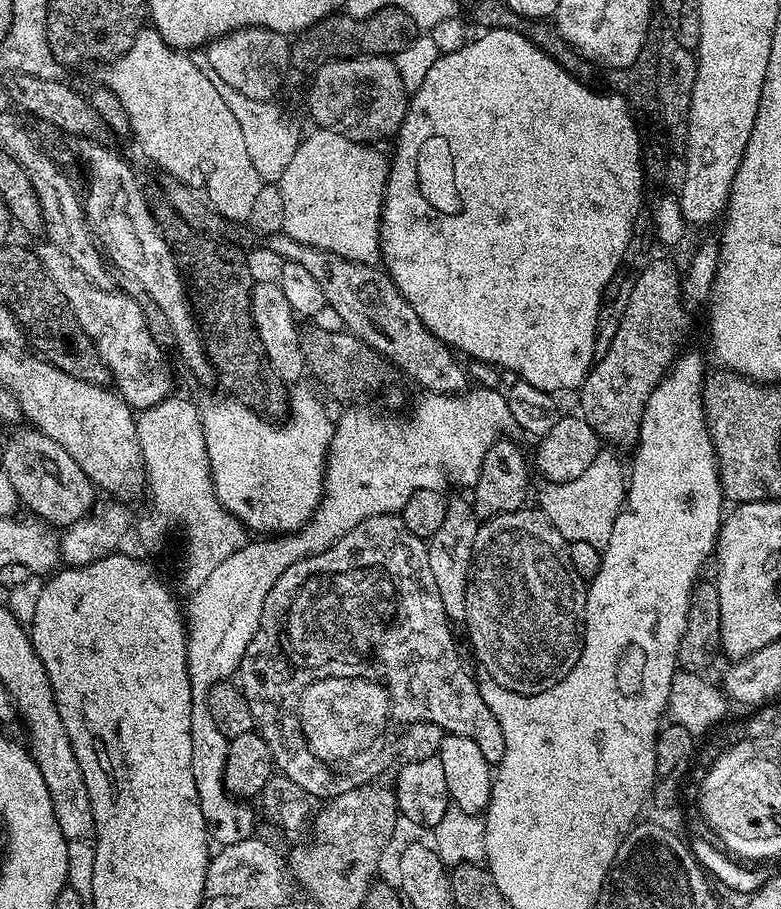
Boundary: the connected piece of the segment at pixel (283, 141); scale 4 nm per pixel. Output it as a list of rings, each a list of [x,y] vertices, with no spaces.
[[[205,63],[203,69],[206,78],[210,78],[214,90],[222,94],[222,102],[226,102],[226,106],[230,106],[230,110],[234,113],[234,119],[238,122],[242,138],[246,142],[246,151],[250,153],[250,162],[254,170],[258,170],[261,181],[280,181],[286,166],[290,166],[290,158],[294,158],[294,150],[298,150],[300,145],[302,131],[300,132],[299,126],[284,114],[276,102],[250,98],[247,94],[241,94],[234,86],[229,86],[218,75],[218,70],[213,64]]]

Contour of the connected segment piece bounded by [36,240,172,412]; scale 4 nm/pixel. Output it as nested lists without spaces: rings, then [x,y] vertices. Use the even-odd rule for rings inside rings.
[[[49,240],[42,242],[37,246],[36,253],[44,258],[64,294],[75,304],[76,314],[86,326],[88,336],[96,343],[97,351],[109,368],[113,385],[120,396],[140,412],[166,400],[172,392],[172,374],[162,346],[152,334],[149,321],[141,315],[143,305],[135,297],[118,290],[96,290],[82,276],[82,272],[76,270],[59,245]]]

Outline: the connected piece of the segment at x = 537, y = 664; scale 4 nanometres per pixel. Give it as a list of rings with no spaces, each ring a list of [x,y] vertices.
[[[525,506],[514,510],[510,514],[498,514],[481,523],[478,534],[474,538],[474,550],[472,551],[472,568],[468,572],[468,585],[462,593],[464,600],[464,616],[468,619],[468,636],[472,639],[472,648],[480,659],[480,664],[485,668],[487,675],[494,682],[498,682],[506,690],[514,690],[518,694],[538,694],[550,690],[578,662],[580,657],[580,645],[582,643],[582,629],[584,627],[584,607],[588,590],[586,581],[574,570],[574,562],[570,562],[569,541],[558,531],[544,515],[543,511],[532,509],[532,506]]]

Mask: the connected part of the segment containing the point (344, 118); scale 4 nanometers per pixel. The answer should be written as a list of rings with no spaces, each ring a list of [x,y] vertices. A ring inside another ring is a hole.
[[[351,56],[345,60],[331,60],[330,62],[326,62],[326,66],[322,66],[317,72],[311,73],[310,80],[312,80],[312,85],[308,88],[308,112],[312,115],[313,125],[315,125],[316,128],[330,130],[334,134],[342,134],[342,138],[350,138],[359,144],[371,144],[376,146],[381,143],[379,140],[384,140],[387,136],[389,136],[389,138],[395,137],[400,131],[400,124],[404,120],[410,99],[409,92],[404,88],[404,76],[402,72],[396,69],[396,63],[397,61],[395,59],[386,56]]]

